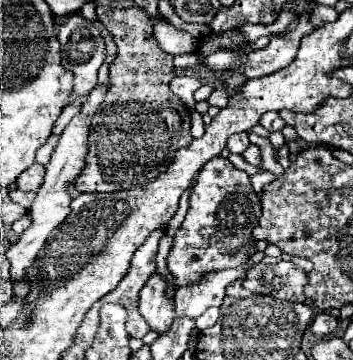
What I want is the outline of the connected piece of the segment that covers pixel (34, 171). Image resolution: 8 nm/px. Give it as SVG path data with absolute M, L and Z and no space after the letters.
M34 163L32 167L28 167L18 179L16 179L16 185L20 191L30 191L30 193L36 193L38 187L42 185L42 179L44 179L44 167Z

